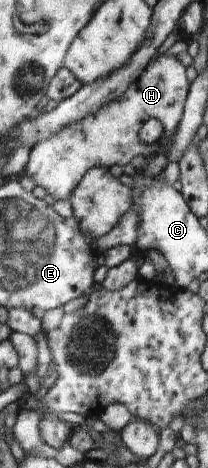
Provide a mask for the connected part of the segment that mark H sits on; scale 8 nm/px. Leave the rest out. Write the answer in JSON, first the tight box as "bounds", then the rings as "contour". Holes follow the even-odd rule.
{"bounds":[24,54,189,200],"contour":[[[162,54],[148,63],[141,76],[118,99],[96,110],[93,115],[85,115],[81,120],[65,125],[55,134],[40,138],[30,148],[24,173],[36,186],[46,189],[52,199],[71,200],[72,192],[90,168],[123,166],[136,155],[148,157],[163,153],[161,147],[170,143],[183,116],[189,87],[186,68],[180,60],[176,56]],[[151,117],[160,120],[163,125],[164,135],[160,145],[143,144],[139,140],[139,129]]]}

